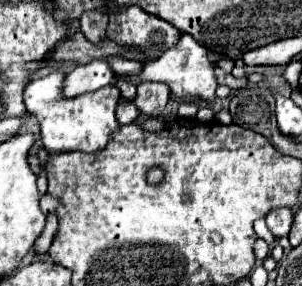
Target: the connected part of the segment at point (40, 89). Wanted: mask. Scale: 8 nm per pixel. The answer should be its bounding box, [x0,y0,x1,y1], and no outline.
[24,71,120,153]

